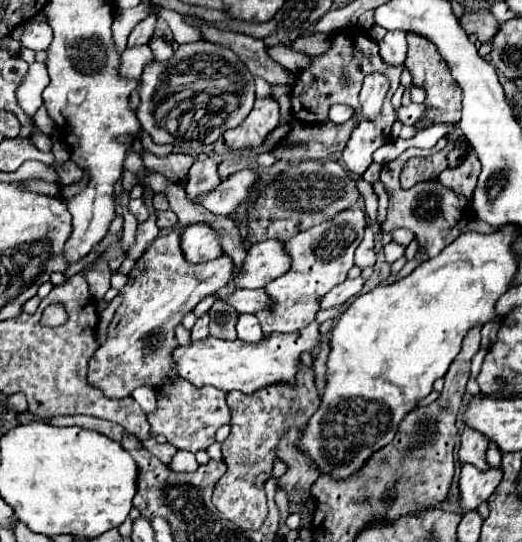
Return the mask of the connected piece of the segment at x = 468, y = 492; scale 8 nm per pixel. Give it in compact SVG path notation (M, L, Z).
M464 463L460 473L460 495L462 495L462 509L476 509L482 501L486 501L498 483L502 481L502 469L488 467L486 471L476 469L474 465Z

